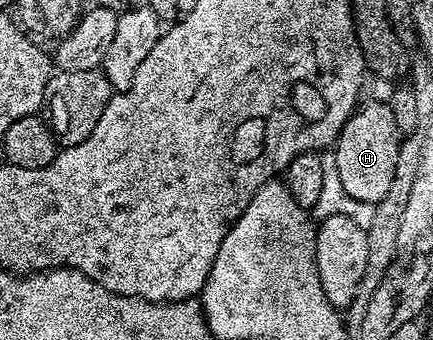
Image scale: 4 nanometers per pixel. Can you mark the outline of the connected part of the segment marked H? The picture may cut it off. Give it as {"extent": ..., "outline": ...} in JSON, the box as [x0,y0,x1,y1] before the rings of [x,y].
{"extent":[334,101,402,204],"outline":[[[387,101],[366,102],[348,117],[348,123],[334,143],[334,153],[342,188],[346,188],[346,192],[350,192],[354,200],[375,204],[380,203],[393,183],[402,135]]]}

